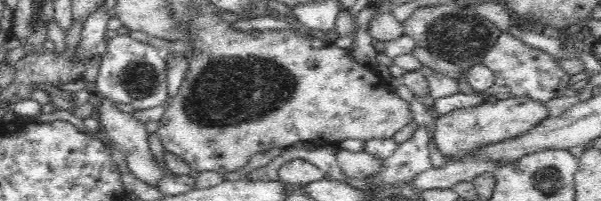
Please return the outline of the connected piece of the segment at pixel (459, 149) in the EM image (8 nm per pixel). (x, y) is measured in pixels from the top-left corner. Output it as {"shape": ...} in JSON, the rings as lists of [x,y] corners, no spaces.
{"shape":[[[513,97],[497,102],[485,101],[470,107],[441,115],[435,122],[434,141],[447,162],[465,153],[472,153],[482,146],[527,134],[527,130],[533,130],[541,120],[549,117],[543,101],[528,97]]]}

